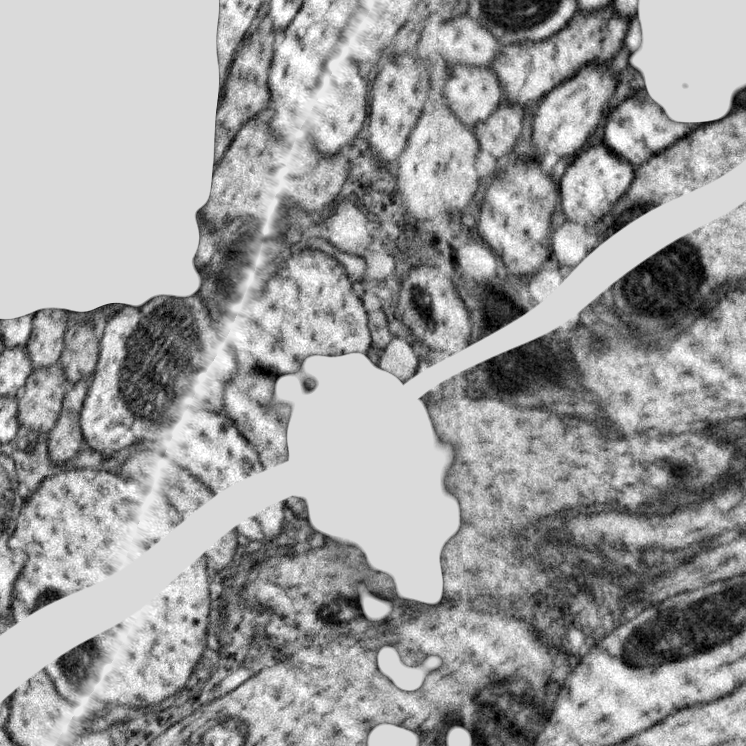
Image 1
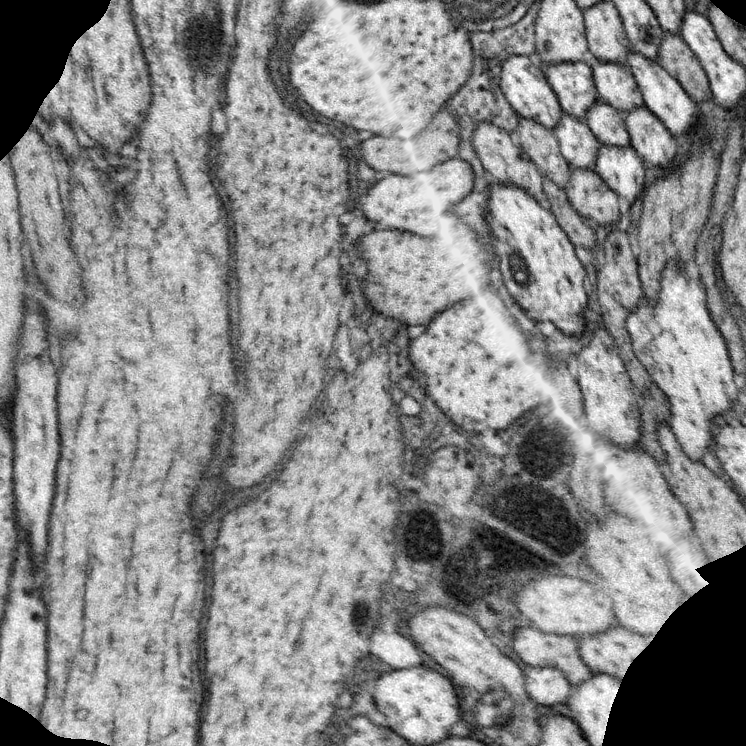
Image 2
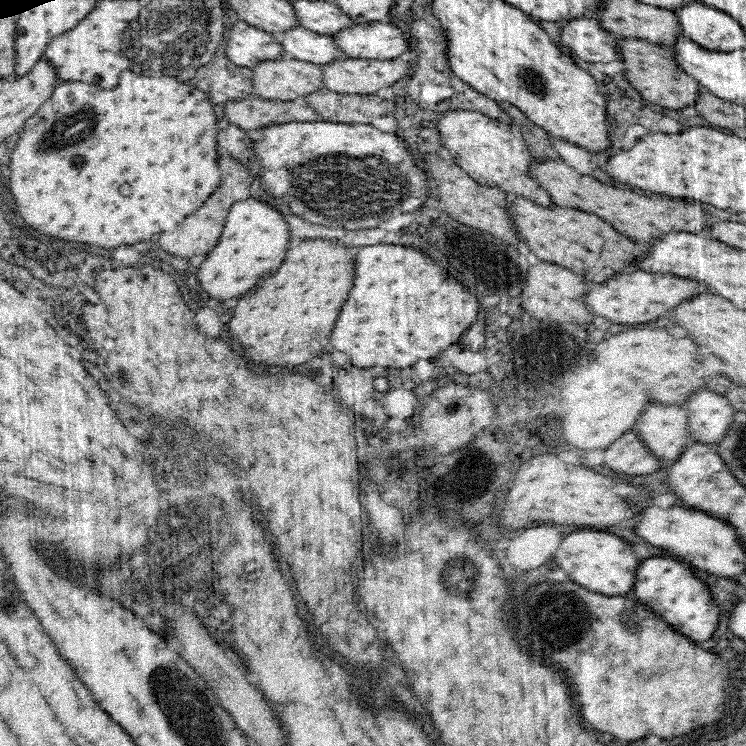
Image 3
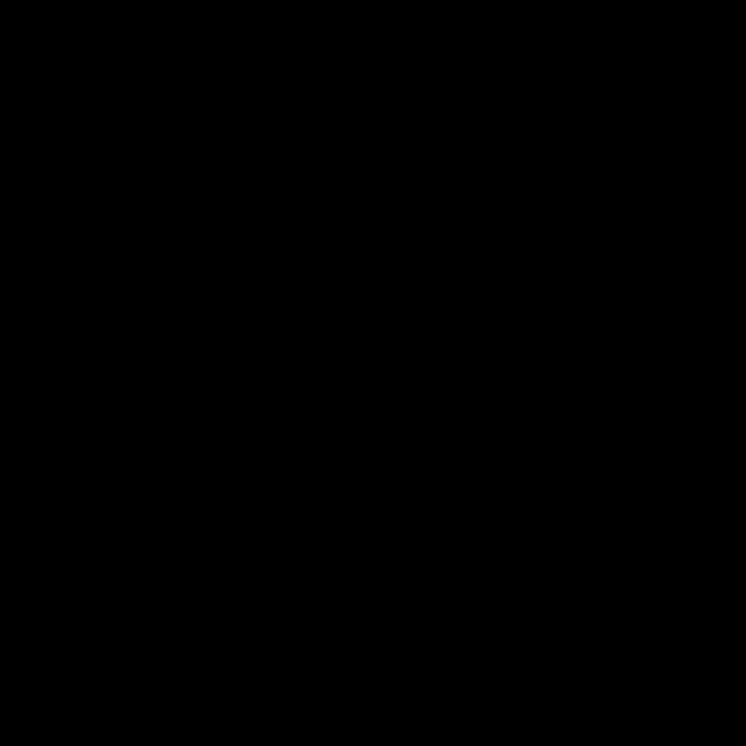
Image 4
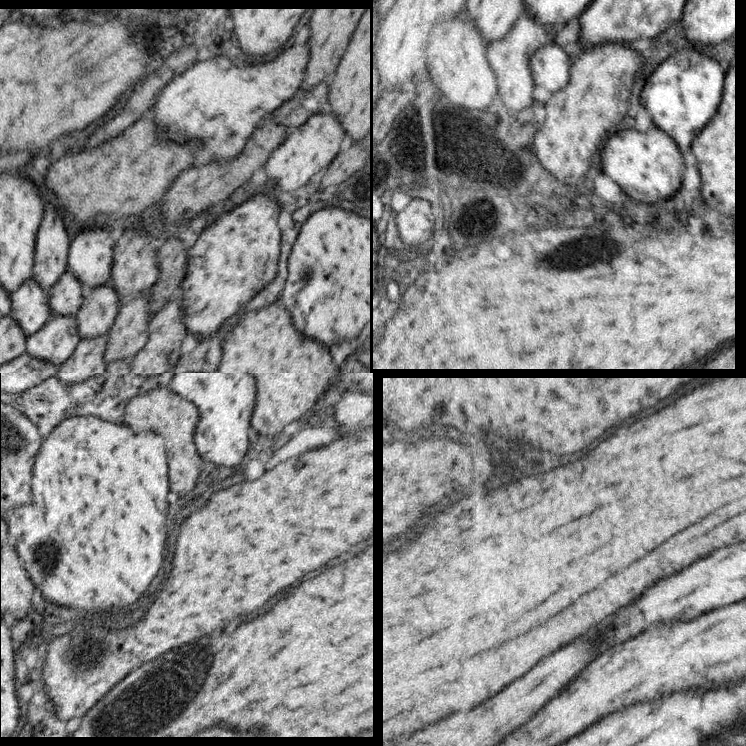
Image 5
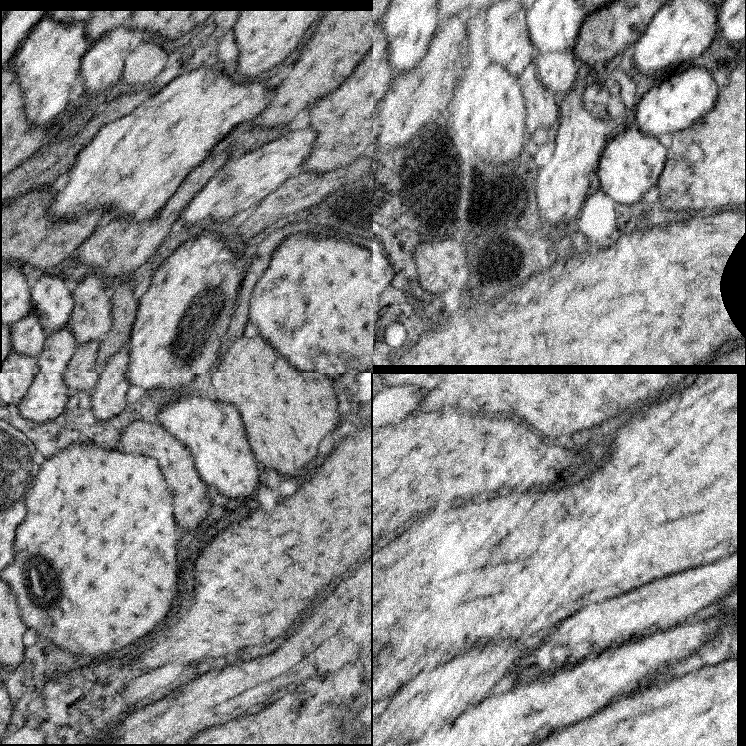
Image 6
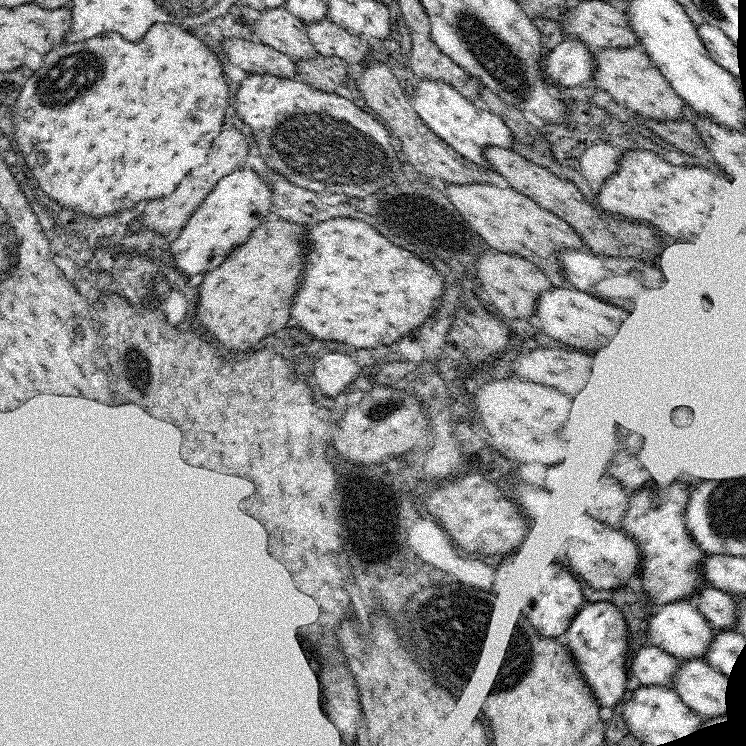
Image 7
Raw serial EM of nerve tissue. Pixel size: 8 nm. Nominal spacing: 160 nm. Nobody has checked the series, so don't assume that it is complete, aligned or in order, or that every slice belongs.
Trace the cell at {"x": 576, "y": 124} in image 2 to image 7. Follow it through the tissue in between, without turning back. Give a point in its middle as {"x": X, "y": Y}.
{"x": 306, "y": 4}

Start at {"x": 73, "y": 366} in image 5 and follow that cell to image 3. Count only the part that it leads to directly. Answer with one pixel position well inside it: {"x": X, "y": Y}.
{"x": 247, "y": 46}

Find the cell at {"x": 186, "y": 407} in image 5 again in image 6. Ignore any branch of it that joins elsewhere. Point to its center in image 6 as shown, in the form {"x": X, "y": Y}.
{"x": 141, "y": 437}

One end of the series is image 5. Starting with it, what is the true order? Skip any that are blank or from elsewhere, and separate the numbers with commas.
5, 2, 6, 3, 1, 7

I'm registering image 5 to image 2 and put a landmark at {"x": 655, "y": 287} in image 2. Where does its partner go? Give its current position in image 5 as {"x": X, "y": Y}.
{"x": 147, "y": 175}

